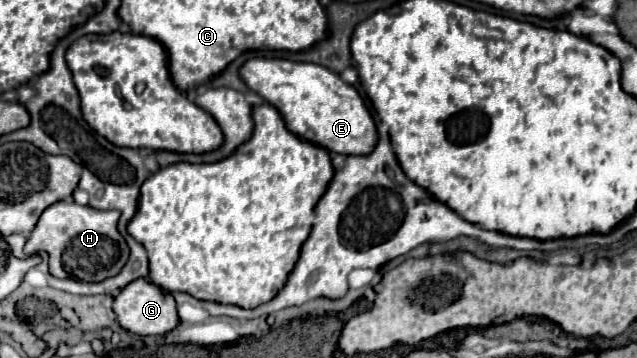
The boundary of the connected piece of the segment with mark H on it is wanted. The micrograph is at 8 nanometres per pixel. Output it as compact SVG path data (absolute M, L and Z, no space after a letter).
M67 200L55 202L41 214L33 234L29 236L29 240L25 244L25 254L31 256L41 250L49 252L49 272L55 278L71 278L71 280L79 280L79 282L103 282L111 276L117 276L129 258L129 246L127 246L125 238L121 236L121 232L117 230L119 216L121 216L119 210L103 212L103 210L95 210L91 206L79 206L75 202L67 202Z

